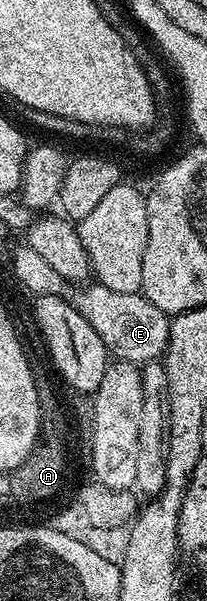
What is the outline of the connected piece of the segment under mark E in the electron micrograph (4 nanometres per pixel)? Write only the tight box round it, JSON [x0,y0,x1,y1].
[69,283,171,363]

